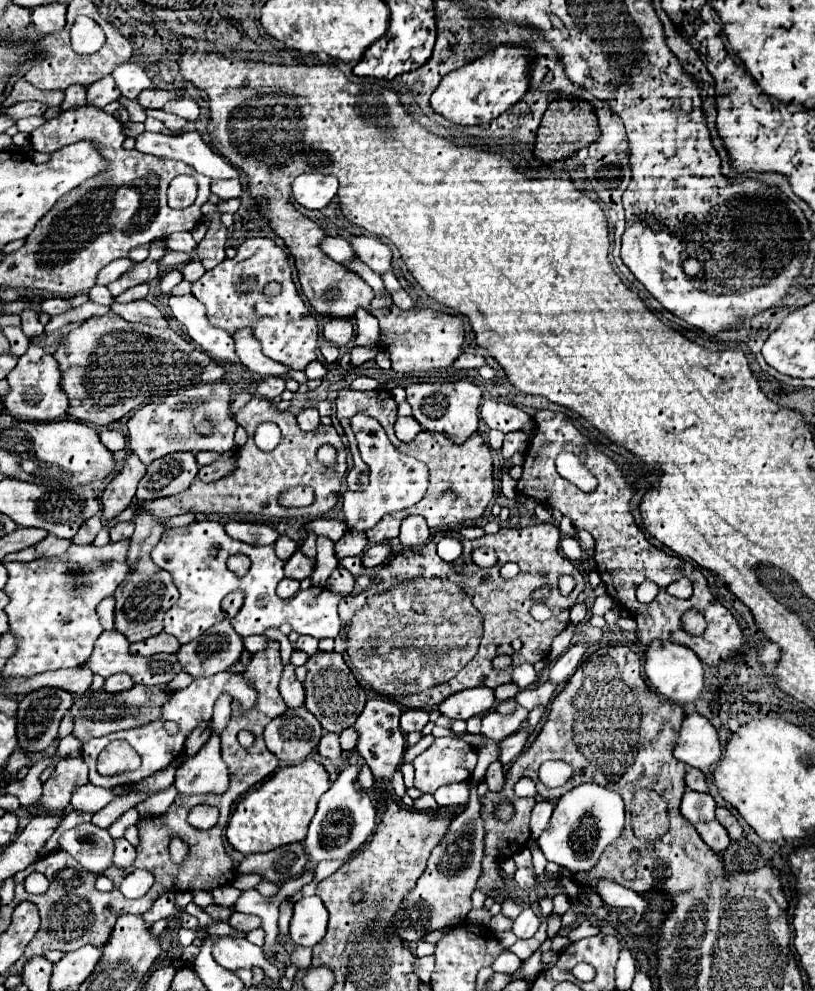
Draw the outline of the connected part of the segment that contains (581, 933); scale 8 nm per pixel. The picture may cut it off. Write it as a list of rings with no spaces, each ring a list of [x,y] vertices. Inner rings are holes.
[[[585,919],[580,922],[580,926],[578,926],[578,928],[574,928],[574,930],[568,934],[568,938],[570,938],[572,942],[576,942],[576,940],[580,940],[580,938],[594,936],[594,934],[598,934],[598,932],[600,932],[600,928],[592,926],[590,920]]]

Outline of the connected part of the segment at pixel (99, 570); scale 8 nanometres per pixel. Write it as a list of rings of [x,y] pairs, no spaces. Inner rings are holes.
[[[130,540],[110,542],[102,548],[72,542],[66,554],[56,558],[6,564],[10,576],[4,586],[4,592],[10,596],[6,614],[10,618],[10,632],[16,638],[16,654],[4,664],[2,678],[32,678],[46,670],[86,664],[96,638],[104,632],[96,606],[112,596],[130,572],[128,548]]]

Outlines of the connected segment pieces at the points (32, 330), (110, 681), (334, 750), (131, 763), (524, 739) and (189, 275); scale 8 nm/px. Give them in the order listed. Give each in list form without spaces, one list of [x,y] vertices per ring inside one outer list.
[[[24,310],[20,318],[22,318],[22,330],[28,338],[38,338],[44,334],[44,326],[38,322],[38,314],[34,310]]]
[[[114,674],[110,678],[106,678],[106,684],[104,684],[104,690],[106,692],[124,692],[124,690],[130,690],[130,686],[134,686],[132,678],[128,674]]]
[[[324,732],[324,734],[322,734],[322,740],[320,740],[320,744],[318,744],[318,752],[320,752],[324,758],[330,758],[330,760],[340,758],[342,748],[340,748],[340,742],[338,742],[338,734]]]
[[[126,740],[110,742],[98,756],[98,772],[102,776],[130,772],[136,770],[138,766],[140,766],[140,756]]]
[[[534,708],[534,710],[528,714],[526,726],[524,726],[522,730],[510,734],[508,738],[504,738],[504,740],[500,742],[498,750],[500,750],[500,762],[502,762],[502,764],[514,762],[514,760],[522,754],[522,750],[526,748],[526,744],[528,744],[528,740],[530,740],[530,736],[532,736],[536,724],[540,722],[542,714],[544,714],[544,708]]]
[[[194,260],[194,262],[188,262],[186,266],[182,266],[182,274],[184,274],[184,280],[190,280],[190,282],[196,282],[202,274],[206,272],[206,268]]]

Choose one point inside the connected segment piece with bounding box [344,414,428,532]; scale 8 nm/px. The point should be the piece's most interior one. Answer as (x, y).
(397, 481)

